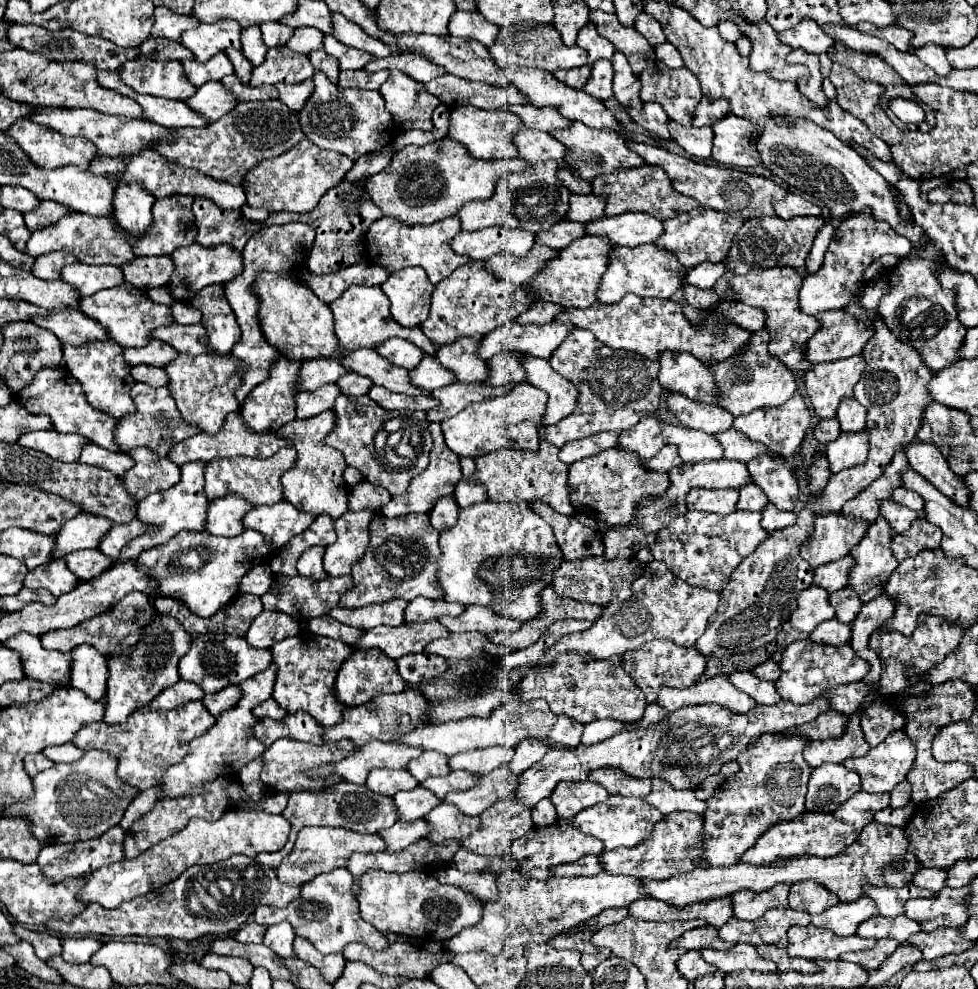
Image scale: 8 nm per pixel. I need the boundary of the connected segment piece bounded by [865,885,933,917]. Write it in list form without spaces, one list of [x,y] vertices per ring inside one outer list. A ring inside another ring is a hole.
[[[905,885],[903,889],[875,889],[875,887],[867,887],[865,895],[871,897],[879,909],[879,915],[883,917],[897,917],[903,915],[903,903],[907,899],[917,899],[917,897],[931,897],[933,893],[927,889],[919,889],[915,885]]]

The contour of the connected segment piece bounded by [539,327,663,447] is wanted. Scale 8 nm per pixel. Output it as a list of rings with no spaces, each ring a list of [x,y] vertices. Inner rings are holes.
[[[571,329],[571,337],[555,349],[549,359],[551,367],[569,379],[579,389],[577,407],[571,415],[555,425],[541,425],[539,439],[563,447],[567,441],[583,439],[601,431],[627,431],[643,417],[655,415],[661,399],[661,385],[657,381],[659,363],[635,351],[611,349],[599,343],[593,333],[585,329]]]

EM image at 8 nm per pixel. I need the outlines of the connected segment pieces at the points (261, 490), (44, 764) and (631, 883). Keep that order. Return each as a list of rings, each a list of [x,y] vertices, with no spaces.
[[[283,447],[273,457],[251,459],[251,457],[231,457],[215,459],[205,465],[205,497],[219,499],[227,495],[239,495],[251,505],[273,505],[283,499],[281,495],[281,475],[291,469],[297,459],[295,447]]]
[[[29,753],[29,757],[25,757],[23,763],[25,763],[25,771],[27,771],[31,777],[33,777],[35,773],[43,771],[43,769],[49,769],[49,767],[53,765],[53,761],[49,761],[43,753]]]
[[[517,871],[501,873],[497,877],[499,887],[499,901],[483,905],[483,917],[477,925],[463,929],[463,933],[455,935],[453,939],[447,939],[443,945],[451,951],[487,951],[491,955],[499,955],[505,945],[509,947],[521,947],[525,943],[549,943],[553,937],[563,935],[571,927],[585,923],[593,917],[597,917],[603,909],[609,907],[627,907],[629,903],[643,899],[643,881],[639,877],[623,877],[623,875],[611,875],[611,873],[599,873],[595,877],[551,877],[547,881],[535,881],[531,877],[519,875]]]

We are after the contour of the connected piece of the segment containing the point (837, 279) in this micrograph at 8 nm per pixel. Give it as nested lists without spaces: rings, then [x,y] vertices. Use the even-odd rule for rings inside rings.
[[[851,213],[845,217],[839,227],[833,233],[831,245],[825,253],[825,263],[823,267],[815,273],[803,279],[803,287],[799,291],[799,307],[807,315],[819,315],[823,311],[833,311],[833,309],[843,309],[849,299],[857,293],[855,289],[863,283],[863,269],[879,259],[885,253],[905,257],[911,251],[911,241],[885,221],[875,221],[871,213]]]

